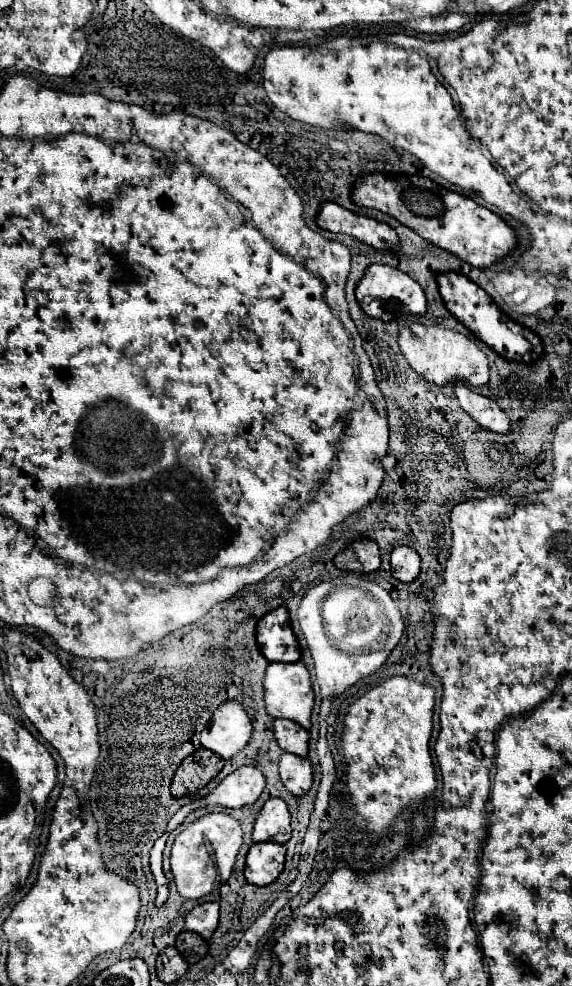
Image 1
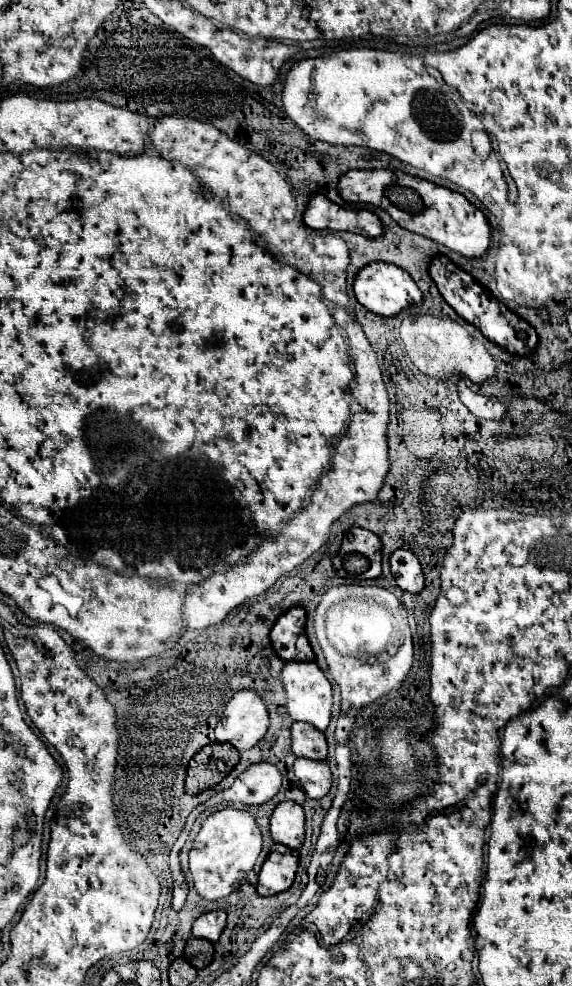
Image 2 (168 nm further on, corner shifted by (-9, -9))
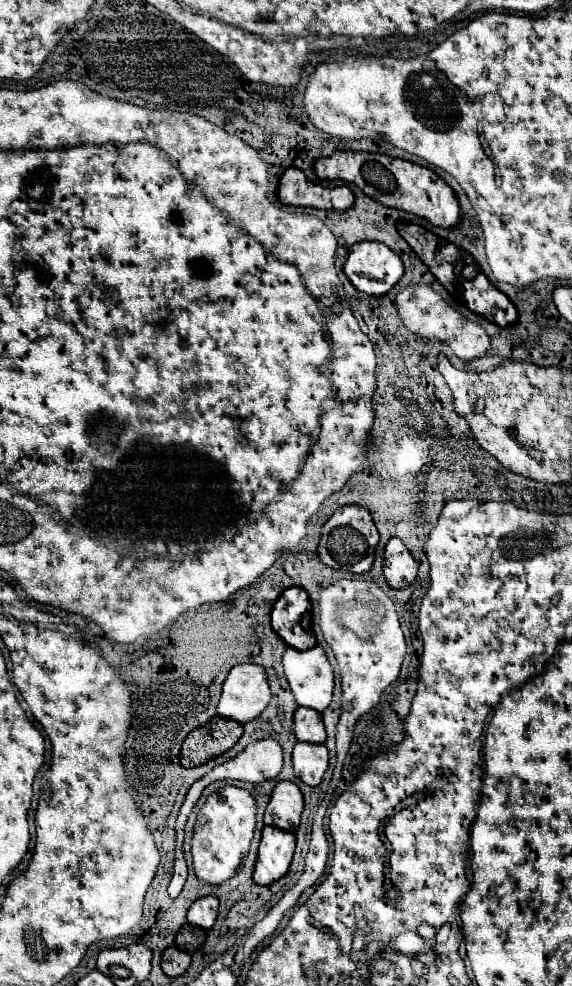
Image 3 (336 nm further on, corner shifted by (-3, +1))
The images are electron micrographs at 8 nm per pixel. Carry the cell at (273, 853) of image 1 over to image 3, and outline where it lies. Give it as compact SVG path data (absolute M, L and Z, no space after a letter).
M266 826L262 830L262 842L254 868L254 882L262 886L278 882L288 872L294 848L296 848L296 836L292 832Z

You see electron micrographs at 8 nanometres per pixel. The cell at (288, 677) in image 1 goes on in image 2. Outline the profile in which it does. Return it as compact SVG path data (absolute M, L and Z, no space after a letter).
M286 662L282 670L282 682L288 700L288 712L294 720L310 722L318 730L326 730L332 718L332 684L318 668L316 662Z

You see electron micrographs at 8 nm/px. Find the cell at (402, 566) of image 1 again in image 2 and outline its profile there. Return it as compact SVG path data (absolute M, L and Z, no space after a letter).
M396 550L390 556L390 568L396 584L410 594L418 594L424 588L424 576L422 576L422 566L418 558L410 550Z

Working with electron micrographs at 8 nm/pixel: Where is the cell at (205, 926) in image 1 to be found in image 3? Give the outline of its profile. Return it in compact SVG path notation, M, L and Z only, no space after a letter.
M204 896L198 898L190 910L188 910L188 922L192 926L210 930L216 922L216 914L218 914L218 898L216 896Z

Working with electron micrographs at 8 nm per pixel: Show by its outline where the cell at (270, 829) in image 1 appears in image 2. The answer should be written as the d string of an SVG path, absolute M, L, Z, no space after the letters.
M294 800L280 802L270 818L270 832L274 842L300 848L304 842L304 808Z

